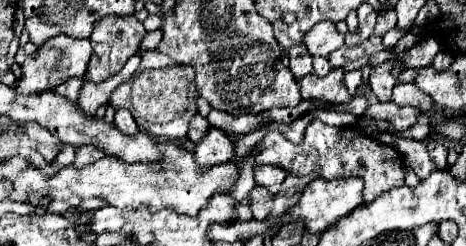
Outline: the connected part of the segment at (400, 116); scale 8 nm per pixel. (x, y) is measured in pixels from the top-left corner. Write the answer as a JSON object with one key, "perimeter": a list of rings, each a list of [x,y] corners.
{"perimeter":[[[366,88],[362,92],[362,96],[366,96],[368,100],[367,108],[364,112],[364,118],[372,118],[372,120],[386,120],[392,124],[392,128],[396,132],[404,132],[410,126],[414,126],[420,108],[416,106],[398,106],[392,100],[390,102],[380,102],[371,88]]]}

